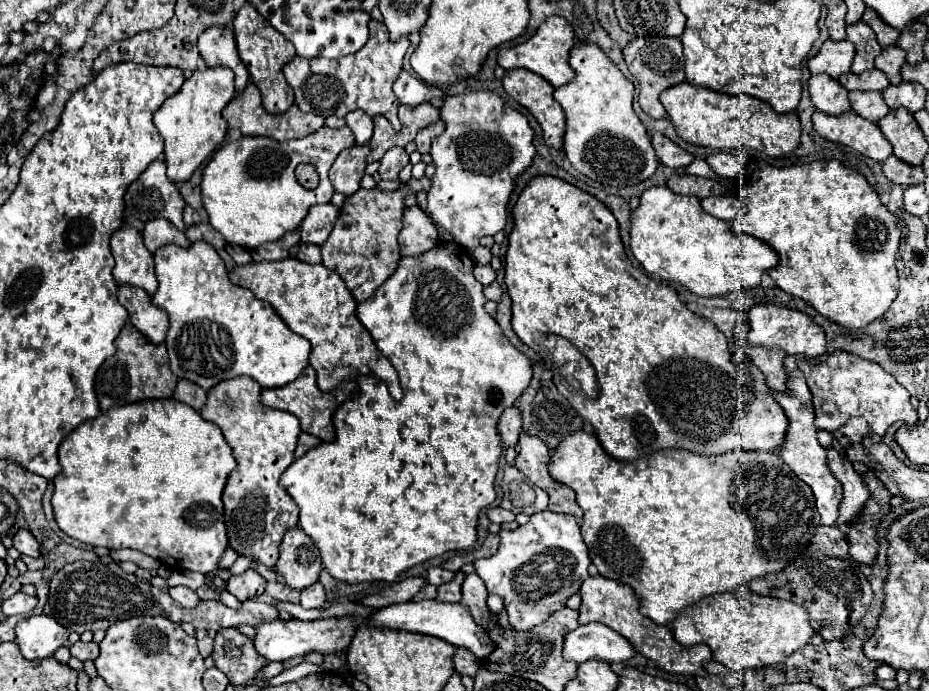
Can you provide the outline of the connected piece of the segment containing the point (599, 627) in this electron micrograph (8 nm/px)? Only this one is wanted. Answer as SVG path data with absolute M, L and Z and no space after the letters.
M586 624L564 636L564 660L584 664L592 658L610 664L624 662L634 656L632 644L604 624Z

